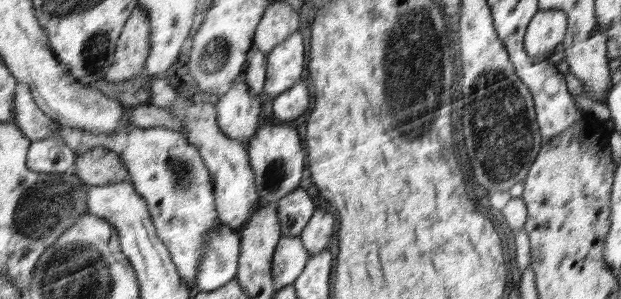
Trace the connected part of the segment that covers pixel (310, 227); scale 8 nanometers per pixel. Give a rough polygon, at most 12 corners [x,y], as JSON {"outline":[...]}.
{"outline":[[314,211],[299,236],[310,255],[326,250],[336,219]]}

